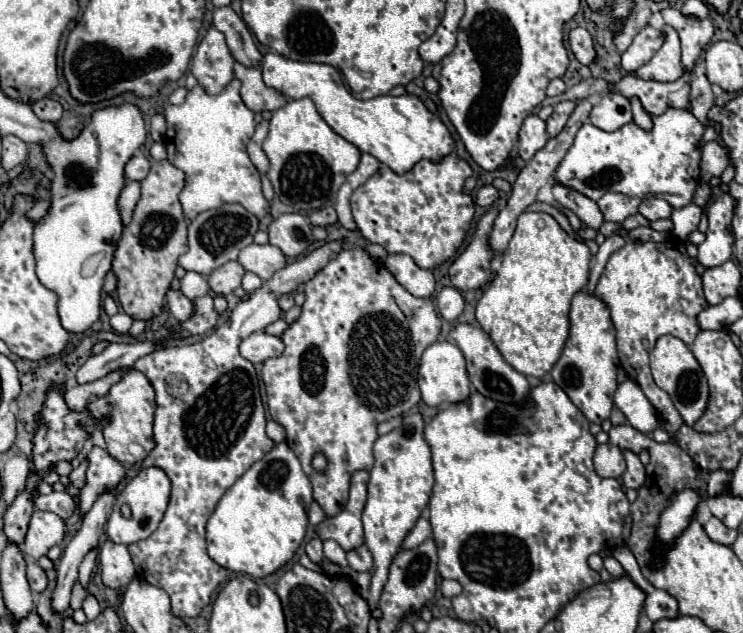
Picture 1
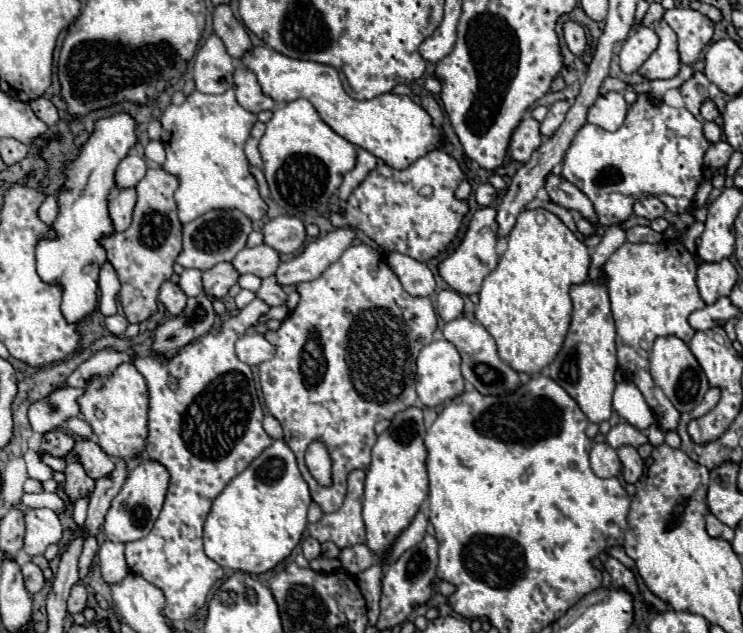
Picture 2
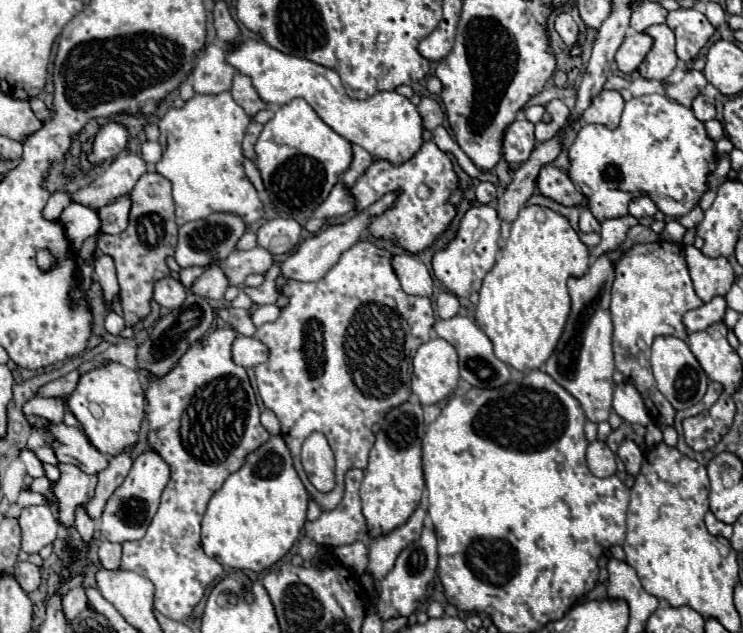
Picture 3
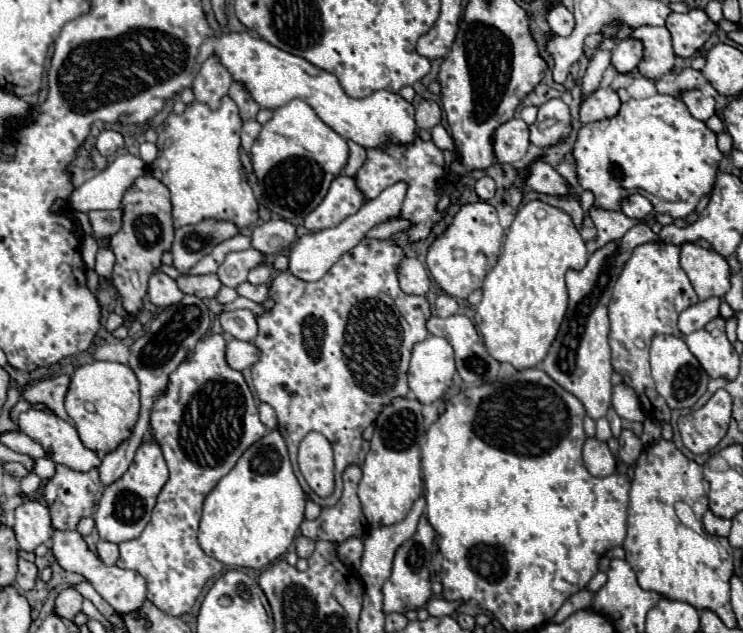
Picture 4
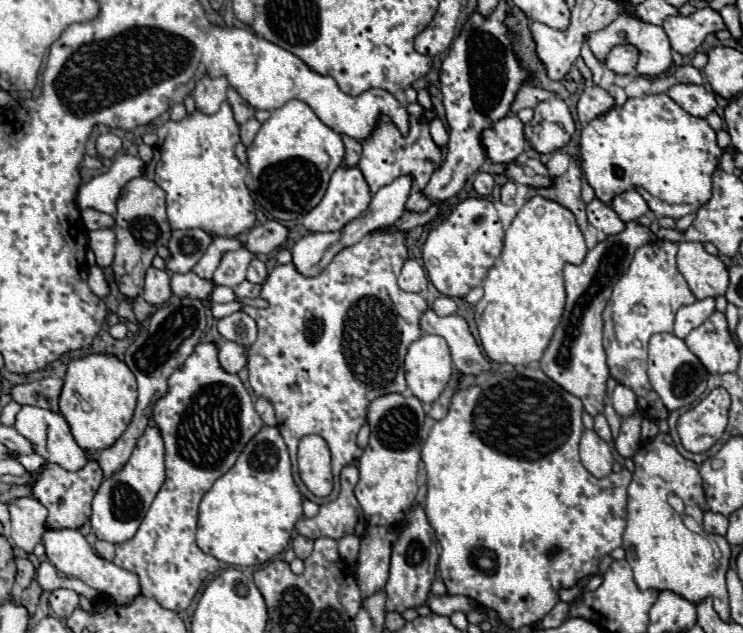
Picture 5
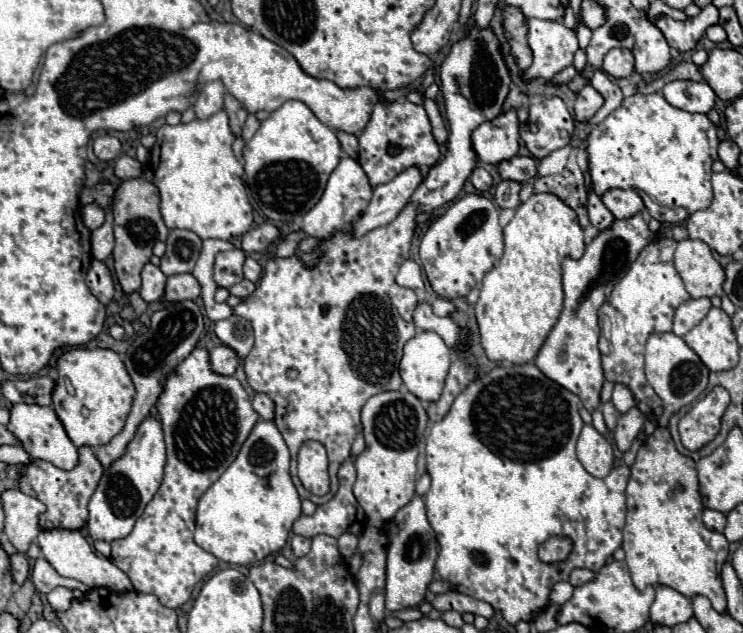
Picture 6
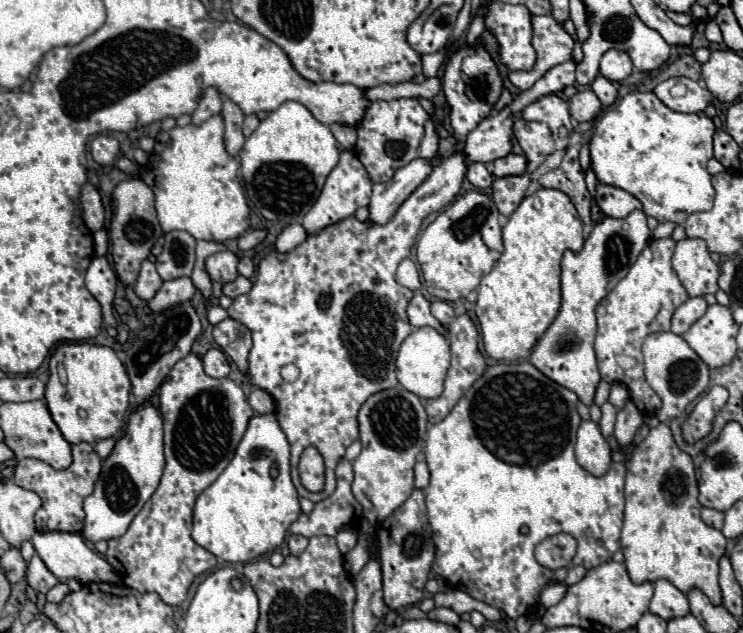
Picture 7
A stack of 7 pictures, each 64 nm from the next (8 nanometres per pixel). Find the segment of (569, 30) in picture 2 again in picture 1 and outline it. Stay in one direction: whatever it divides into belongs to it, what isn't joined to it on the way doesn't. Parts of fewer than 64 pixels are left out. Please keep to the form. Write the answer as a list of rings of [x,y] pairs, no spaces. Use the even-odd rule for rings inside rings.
[[[574,28],[568,34],[568,42],[570,42],[570,50],[574,52],[574,56],[578,58],[580,64],[590,64],[594,60],[594,40],[588,34],[588,30],[584,28]]]

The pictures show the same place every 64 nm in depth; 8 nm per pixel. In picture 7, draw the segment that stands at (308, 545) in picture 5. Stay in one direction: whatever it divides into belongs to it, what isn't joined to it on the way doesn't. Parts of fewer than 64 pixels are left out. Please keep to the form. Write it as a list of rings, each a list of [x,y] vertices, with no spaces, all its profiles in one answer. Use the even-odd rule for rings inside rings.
[[[290,536],[288,538],[288,548],[290,548],[290,554],[294,554],[294,556],[298,556],[300,552],[304,552],[304,548],[308,546],[308,538],[304,538],[304,536]]]

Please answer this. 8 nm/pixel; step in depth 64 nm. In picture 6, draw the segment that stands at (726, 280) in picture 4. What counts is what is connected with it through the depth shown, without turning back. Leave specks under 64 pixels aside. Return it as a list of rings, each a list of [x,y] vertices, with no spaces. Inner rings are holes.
[[[686,238],[678,242],[674,266],[692,298],[724,294],[724,268],[714,260],[710,248],[702,240]]]

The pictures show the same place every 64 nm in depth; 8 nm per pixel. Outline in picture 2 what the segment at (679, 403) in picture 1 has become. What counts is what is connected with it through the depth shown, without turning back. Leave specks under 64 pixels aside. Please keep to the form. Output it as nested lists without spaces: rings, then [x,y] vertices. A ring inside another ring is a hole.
[[[664,336],[664,338],[654,340],[652,354],[650,354],[650,372],[652,372],[654,382],[668,396],[668,400],[674,404],[674,408],[678,412],[688,412],[694,406],[698,406],[702,402],[706,390],[710,388],[706,374],[702,372],[698,360],[694,358],[694,354],[686,346],[686,342],[682,342],[676,336]]]

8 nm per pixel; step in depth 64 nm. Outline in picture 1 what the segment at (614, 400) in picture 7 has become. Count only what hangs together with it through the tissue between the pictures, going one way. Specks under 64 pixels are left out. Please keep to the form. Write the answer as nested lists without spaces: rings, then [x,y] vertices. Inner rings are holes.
[[[626,380],[618,386],[614,394],[614,406],[640,432],[648,434],[658,426],[652,404],[648,404],[648,398],[644,396],[644,392],[640,392],[640,386],[634,380]]]

